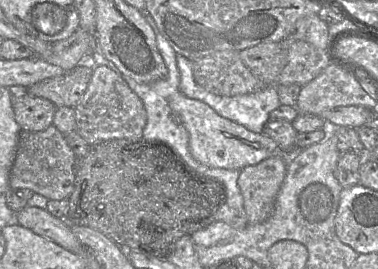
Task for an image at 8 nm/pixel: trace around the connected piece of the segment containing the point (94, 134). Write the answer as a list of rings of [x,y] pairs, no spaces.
[[[96,66],[88,88],[75,106],[76,132],[93,145],[111,139],[141,140],[147,113],[141,99],[107,66]]]

